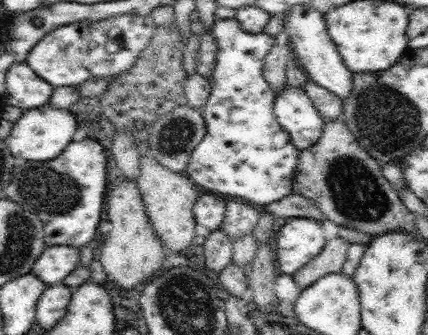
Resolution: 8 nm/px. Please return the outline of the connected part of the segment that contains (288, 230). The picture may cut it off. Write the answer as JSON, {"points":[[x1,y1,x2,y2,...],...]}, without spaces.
{"points":[[291,218,277,232,278,272,295,276,325,246,321,221,312,218]]}

